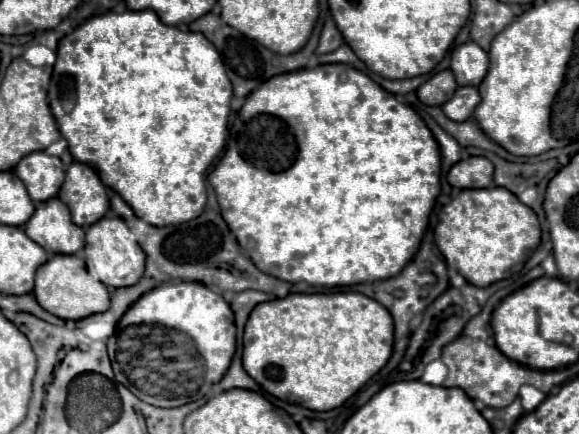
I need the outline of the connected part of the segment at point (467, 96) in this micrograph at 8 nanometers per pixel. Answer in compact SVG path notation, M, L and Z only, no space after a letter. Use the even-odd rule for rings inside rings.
M458 87L454 97L450 97L450 101L442 105L442 109L452 121L466 121L474 113L478 103L480 103L480 93L476 87Z

